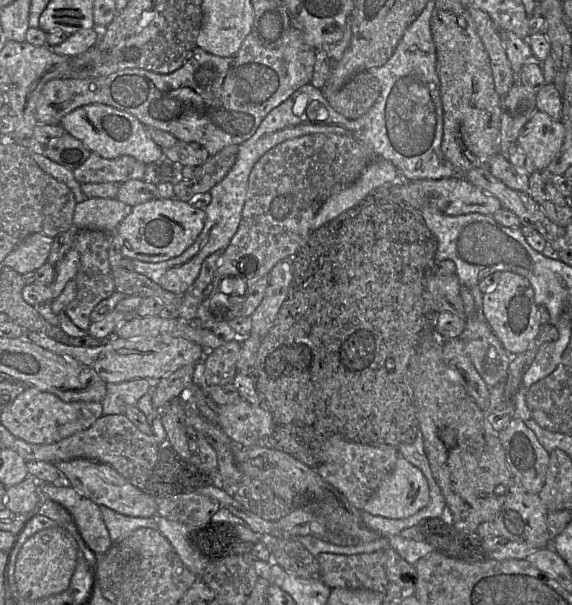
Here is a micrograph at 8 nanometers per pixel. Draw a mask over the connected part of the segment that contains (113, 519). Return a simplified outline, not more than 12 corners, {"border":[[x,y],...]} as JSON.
{"border":[[99,505],[112,543],[140,528],[157,529],[154,517],[122,515]]}

